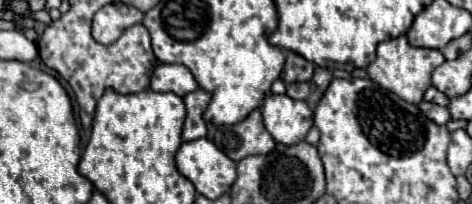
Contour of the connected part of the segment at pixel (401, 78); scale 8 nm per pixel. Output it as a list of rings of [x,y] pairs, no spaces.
[[[407,36],[385,40],[377,46],[377,58],[367,66],[367,74],[373,82],[379,86],[385,86],[385,90],[393,90],[399,98],[405,98],[405,102],[419,104],[423,98],[423,92],[431,86],[431,74],[433,70],[443,64],[445,58],[439,50],[429,48],[415,48],[407,42]]]

